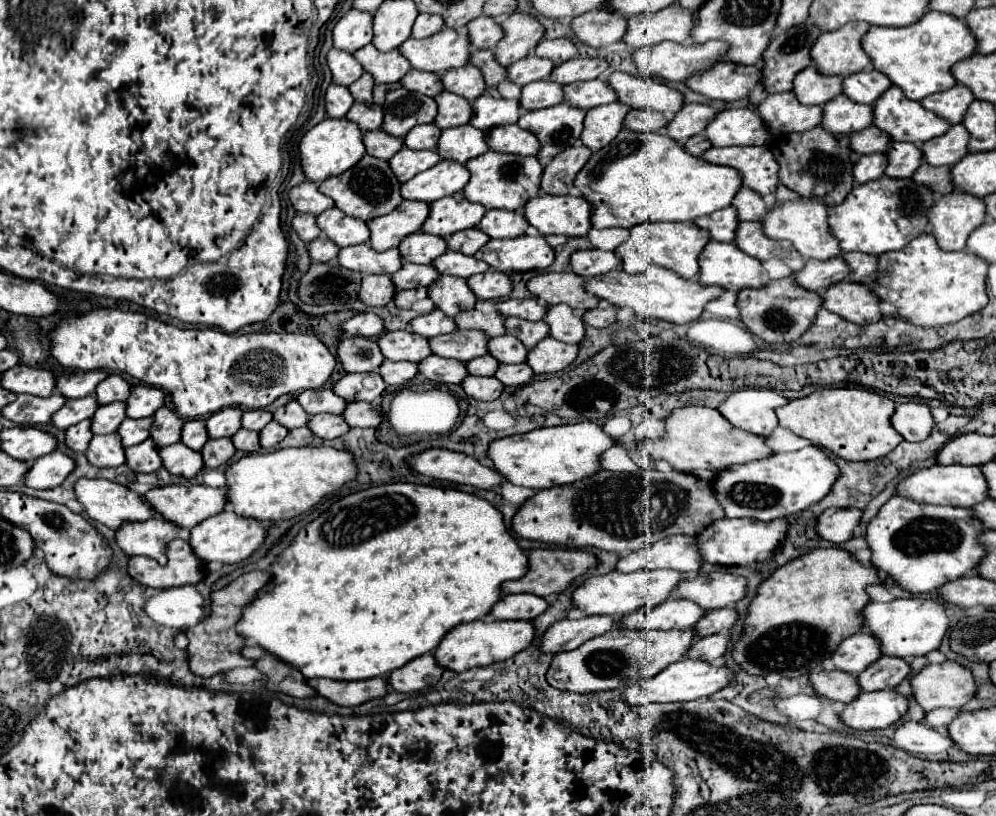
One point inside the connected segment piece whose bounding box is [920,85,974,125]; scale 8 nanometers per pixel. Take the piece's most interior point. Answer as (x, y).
(951, 105)

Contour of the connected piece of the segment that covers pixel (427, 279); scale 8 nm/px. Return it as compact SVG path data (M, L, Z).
M404 263L400 271L392 275L392 281L398 289L416 289L420 285L428 287L438 279L440 273L432 265L416 265L416 263Z

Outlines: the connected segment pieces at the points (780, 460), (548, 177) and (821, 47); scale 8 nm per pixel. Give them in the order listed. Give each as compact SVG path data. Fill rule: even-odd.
M804 447L792 453L772 453L766 459L734 465L718 471L712 489L726 517L750 517L758 521L786 519L818 503L838 477L838 467L818 447Z
M586 145L568 147L558 157L554 157L542 175L542 191L550 195L566 195L570 193L578 171L588 163L592 151Z
M846 23L836 31L822 33L812 49L812 59L824 75L852 75L870 67L866 51L862 51L862 35L868 23Z

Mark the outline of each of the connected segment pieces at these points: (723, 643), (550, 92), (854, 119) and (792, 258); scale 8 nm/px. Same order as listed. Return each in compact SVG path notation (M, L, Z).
M710 635L710 637L702 637L696 639L690 649L686 651L688 659L700 659L700 661L712 661L716 657L722 657L728 649L728 637L726 635Z
M550 79L534 81L522 87L522 97L520 97L522 109L534 111L534 109L544 109L544 107L554 107L562 101L564 101L564 87Z
M838 95L836 99L824 105L824 117L820 125L834 135L852 135L856 131L866 129L872 123L872 105L862 105L846 95Z
M760 221L740 223L734 243L742 251L746 251L748 255L752 255L760 261L766 261L766 259L772 259L772 257L784 259L792 271L800 271L806 265L806 259L802 259L802 255L798 255L798 251L794 251L792 243L774 241L774 239L766 237Z

